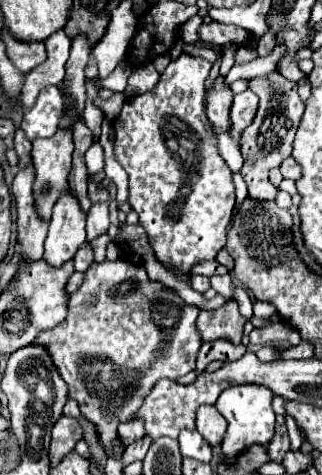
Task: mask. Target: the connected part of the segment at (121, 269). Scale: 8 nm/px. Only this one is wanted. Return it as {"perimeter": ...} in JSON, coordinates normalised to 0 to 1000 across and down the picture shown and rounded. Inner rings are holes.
{"perimeter":[[[391,547],[286,552],[261,573],[248,606],[211,627],[211,669],[199,669],[186,686],[137,695],[137,703],[118,703],[112,720],[99,720],[161,745],[168,771],[211,808],[211,838],[236,842],[255,876],[292,893],[304,931],[335,964],[379,964],[391,939],[366,918],[366,897],[416,880],[435,846],[447,846],[447,829],[503,796],[547,800],[602,779],[609,745],[627,728],[609,691],[615,657],[609,644],[571,640],[571,632],[497,602],[497,594],[472,594],[441,560],[416,560]]]}

